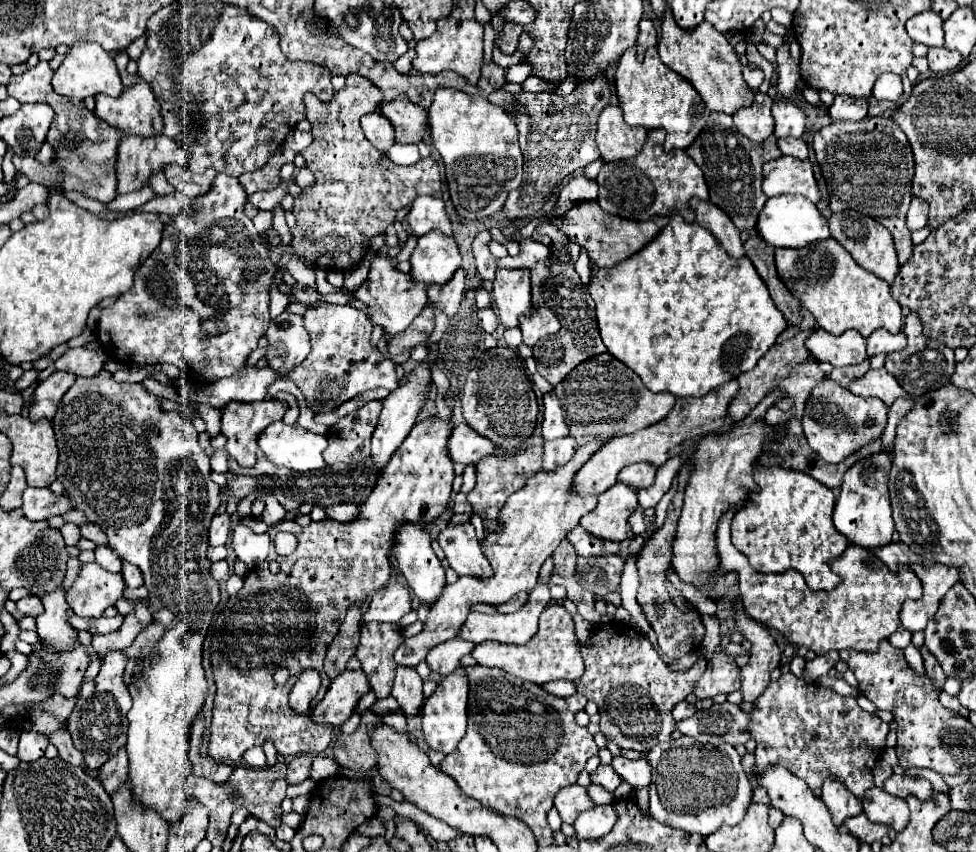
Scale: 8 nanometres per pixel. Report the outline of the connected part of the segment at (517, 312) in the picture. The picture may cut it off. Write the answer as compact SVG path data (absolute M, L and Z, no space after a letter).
M497 269L493 281L493 299L499 321L505 329L517 327L521 315L531 311L531 279L529 269Z

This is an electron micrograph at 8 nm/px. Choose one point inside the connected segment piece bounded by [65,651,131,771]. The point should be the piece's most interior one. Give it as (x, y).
(98, 724)

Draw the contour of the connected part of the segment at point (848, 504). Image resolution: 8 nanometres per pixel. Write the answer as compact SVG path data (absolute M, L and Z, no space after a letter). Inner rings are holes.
M881 451L853 465L845 473L841 495L833 511L833 525L843 537L847 537L849 543L865 549L873 549L873 547L883 547L885 543L891 541L893 517L891 517L891 503L889 503L889 489L887 489L889 469L891 469L891 457L889 453Z

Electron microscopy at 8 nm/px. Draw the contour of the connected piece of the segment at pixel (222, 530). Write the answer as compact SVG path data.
M227 513L215 515L211 525L209 525L209 545L211 547L225 545L229 531L231 531L231 517Z

